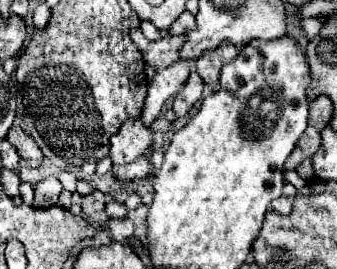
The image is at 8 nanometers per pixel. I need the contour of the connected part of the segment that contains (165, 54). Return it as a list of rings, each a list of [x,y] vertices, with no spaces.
[[[132,28],[130,38],[140,48],[144,60],[156,68],[166,68],[172,62],[176,62],[178,60],[176,54],[180,54],[180,46],[184,44],[184,36],[170,36],[160,38],[156,42],[146,42],[146,36],[142,34],[140,28]]]

